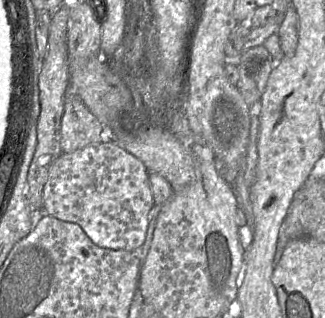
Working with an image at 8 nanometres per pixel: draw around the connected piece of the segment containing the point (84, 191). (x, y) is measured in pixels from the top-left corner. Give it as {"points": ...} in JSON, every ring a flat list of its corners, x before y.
{"points":[[115,141,89,144,73,153,62,154,50,168,43,189,43,212,61,221,79,225,99,247,138,252,146,239,149,212,154,206,149,172,138,158]]}

